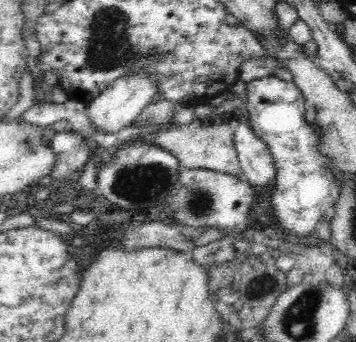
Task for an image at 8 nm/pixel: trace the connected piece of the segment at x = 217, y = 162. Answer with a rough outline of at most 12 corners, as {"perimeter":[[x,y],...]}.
{"perimeter":[[234,123],[189,124],[137,136],[181,169],[239,176]]}

